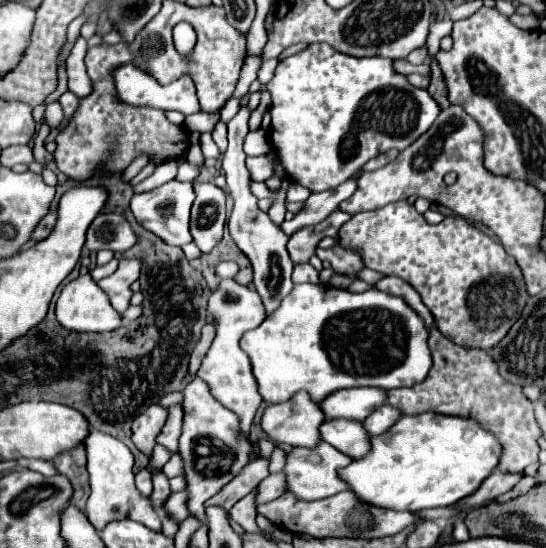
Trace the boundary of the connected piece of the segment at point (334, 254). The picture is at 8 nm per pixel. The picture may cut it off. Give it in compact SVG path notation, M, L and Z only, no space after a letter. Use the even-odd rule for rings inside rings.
M336 243L332 249L323 249L318 247L316 249L316 255L324 261L328 259L332 263L332 269L336 273L342 273L342 275L354 275L356 271L360 271L364 265L362 265L362 259L358 257L356 251L348 251L344 247L340 247L340 243Z

